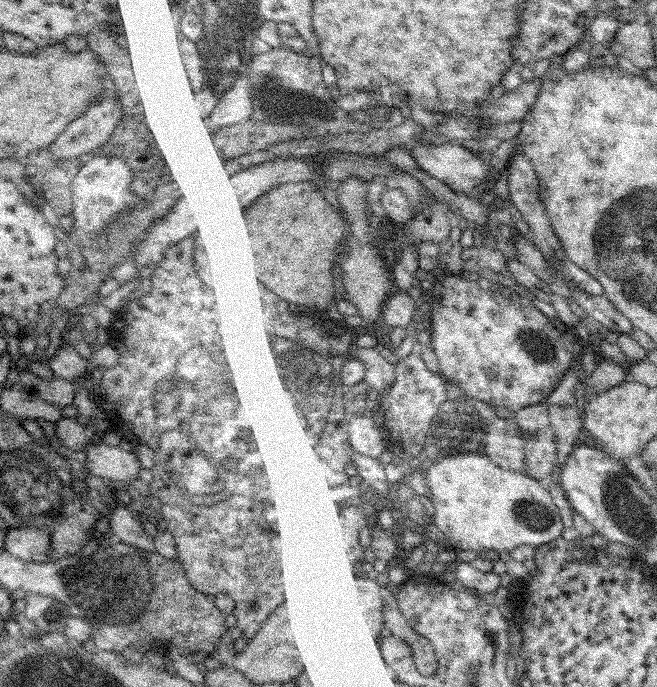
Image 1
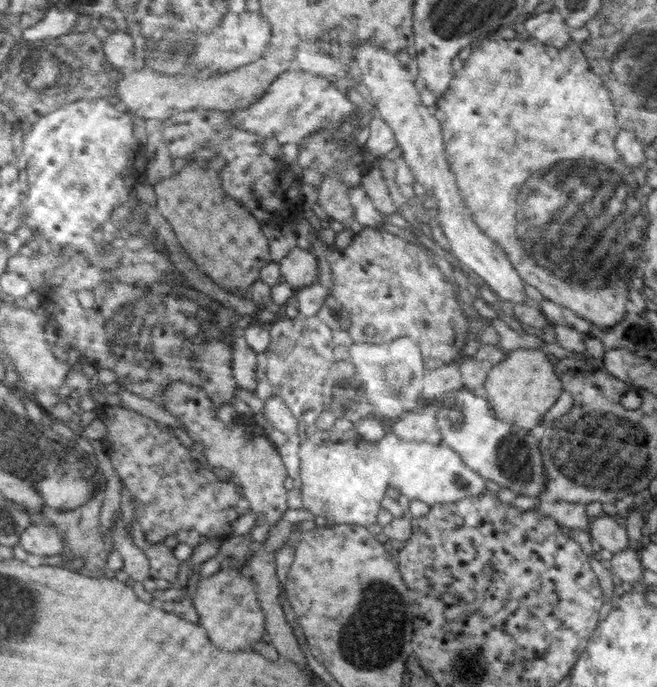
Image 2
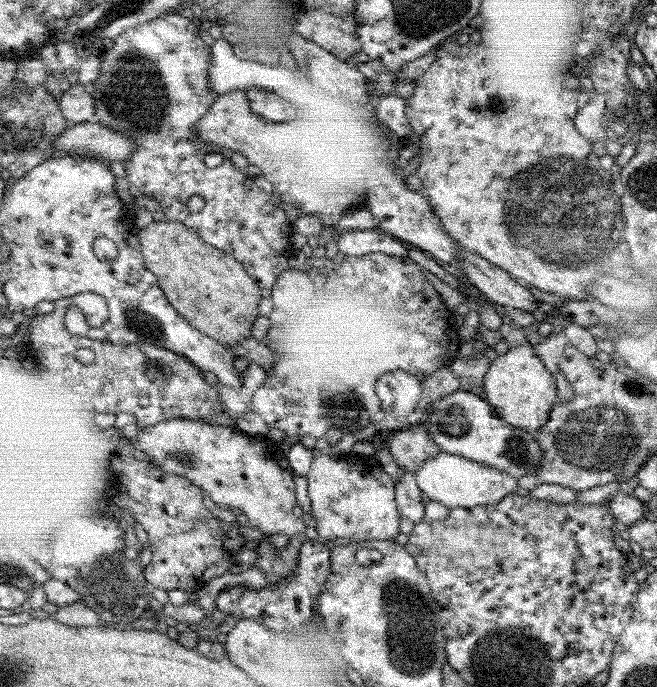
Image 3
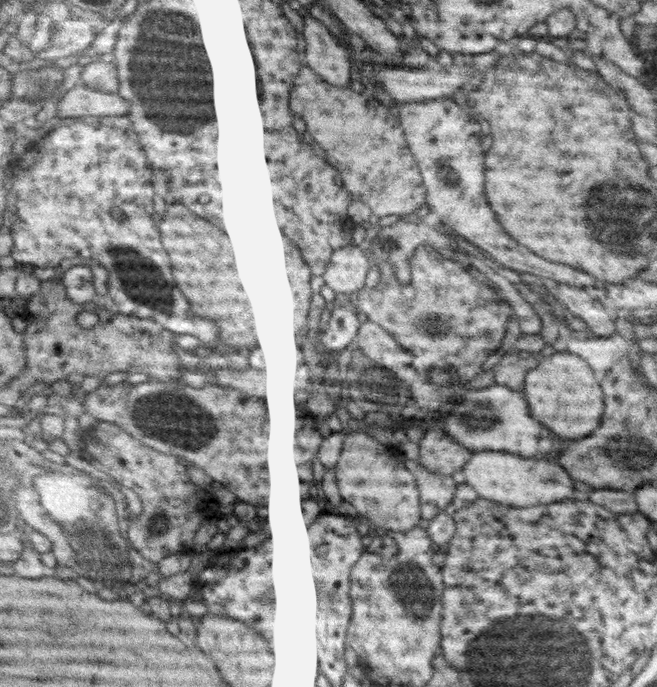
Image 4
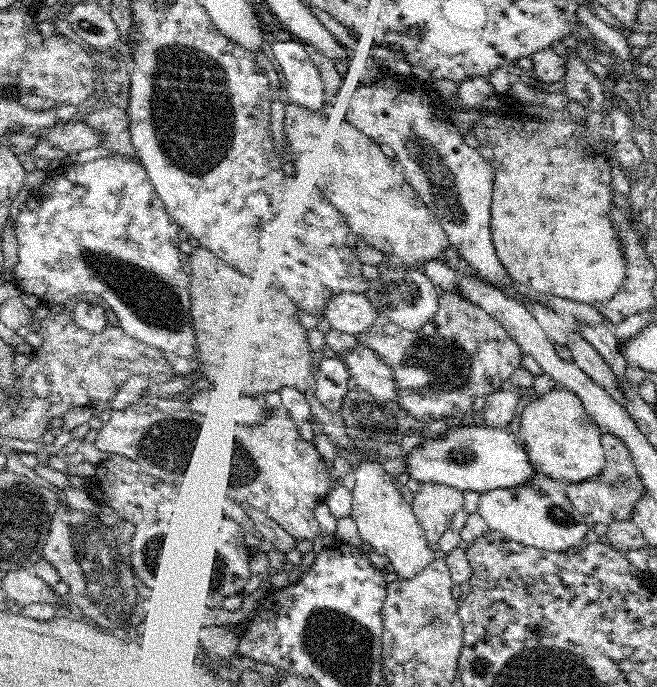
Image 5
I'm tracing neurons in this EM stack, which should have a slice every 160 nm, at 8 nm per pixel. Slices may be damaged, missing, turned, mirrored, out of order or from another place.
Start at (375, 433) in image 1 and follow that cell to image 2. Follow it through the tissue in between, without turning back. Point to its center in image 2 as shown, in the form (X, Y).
(276, 412)

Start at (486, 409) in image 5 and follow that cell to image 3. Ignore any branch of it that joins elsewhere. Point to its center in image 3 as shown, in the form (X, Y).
(472, 372)

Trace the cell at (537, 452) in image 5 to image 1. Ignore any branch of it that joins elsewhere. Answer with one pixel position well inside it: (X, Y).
(625, 420)

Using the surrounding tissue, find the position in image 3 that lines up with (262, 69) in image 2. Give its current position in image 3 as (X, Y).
(225, 103)

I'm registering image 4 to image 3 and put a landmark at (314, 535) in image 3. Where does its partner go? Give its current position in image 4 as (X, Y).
(336, 516)

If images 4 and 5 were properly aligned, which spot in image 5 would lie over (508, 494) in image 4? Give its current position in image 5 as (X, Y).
(515, 532)

